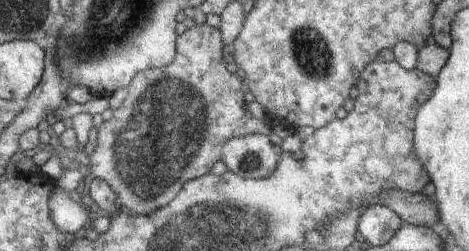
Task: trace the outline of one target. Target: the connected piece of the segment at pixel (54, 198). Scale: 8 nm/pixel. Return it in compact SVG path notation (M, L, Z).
M57 184L49 198L49 209L52 222L63 233L70 234L83 229L90 213L87 207L82 207L78 202L73 201L70 195Z

